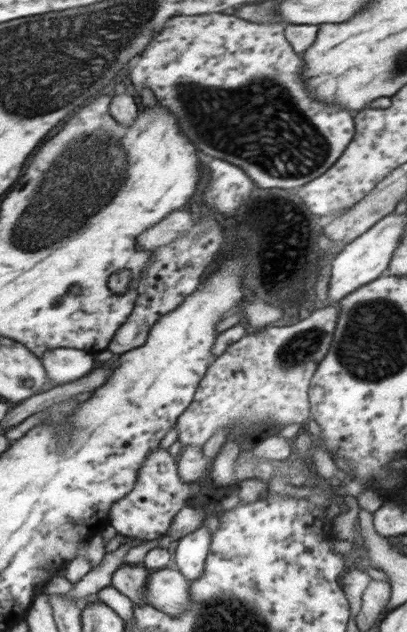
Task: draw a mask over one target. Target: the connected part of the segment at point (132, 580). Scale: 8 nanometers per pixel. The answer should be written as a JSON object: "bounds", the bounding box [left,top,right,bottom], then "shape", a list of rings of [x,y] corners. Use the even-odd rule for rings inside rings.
{"bounds":[111,564,149,606],"shape":[[[123,564],[114,571],[111,586],[129,597],[133,605],[145,606],[146,596],[143,596],[149,583],[149,569],[143,565]]]}

